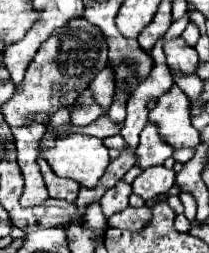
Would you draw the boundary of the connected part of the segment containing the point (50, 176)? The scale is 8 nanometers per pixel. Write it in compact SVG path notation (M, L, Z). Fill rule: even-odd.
M39 152L37 162L40 166L40 171L45 178L45 184L47 184L47 190L49 190L49 196L51 198L61 198L61 200L67 200L67 202L73 202L77 198L77 192L79 192L79 184L71 179L59 178L55 172L51 172L49 164L41 156Z

